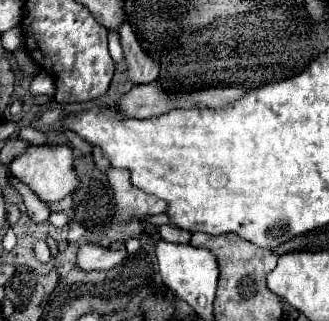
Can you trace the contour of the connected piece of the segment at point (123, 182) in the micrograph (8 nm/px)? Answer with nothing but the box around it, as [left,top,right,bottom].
[107,167,167,221]

